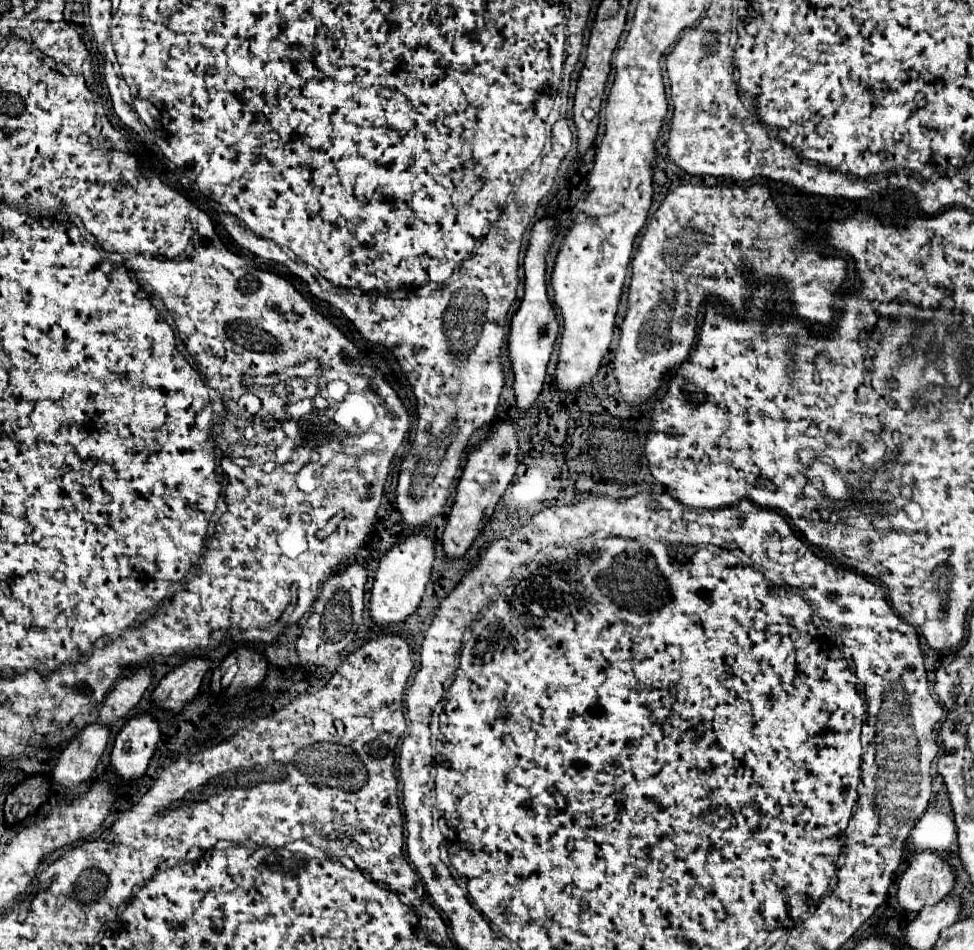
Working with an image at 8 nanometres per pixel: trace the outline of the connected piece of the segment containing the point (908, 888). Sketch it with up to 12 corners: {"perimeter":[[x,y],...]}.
{"perimeter":[[934,850],[910,860],[898,902],[918,912],[952,890],[954,868]]}

